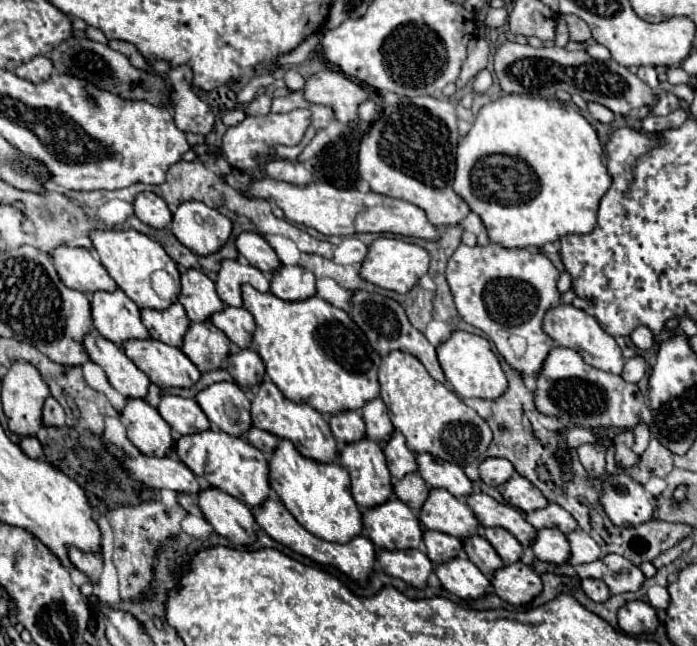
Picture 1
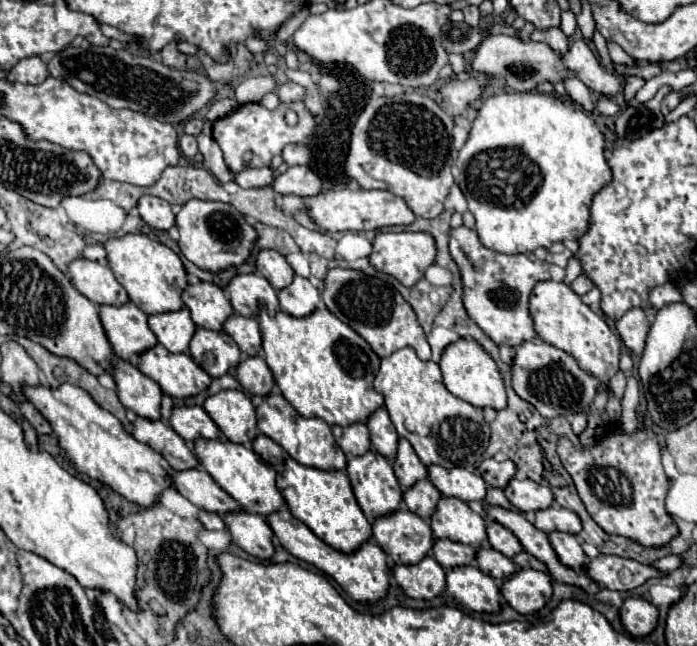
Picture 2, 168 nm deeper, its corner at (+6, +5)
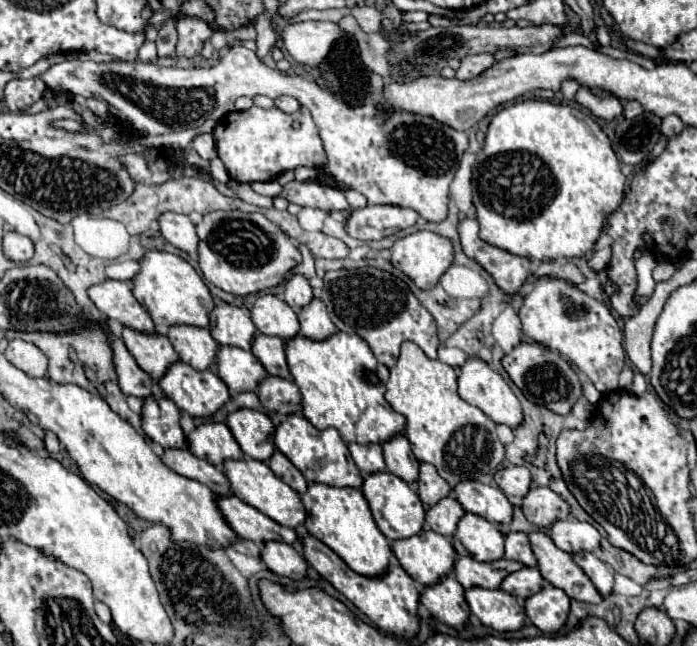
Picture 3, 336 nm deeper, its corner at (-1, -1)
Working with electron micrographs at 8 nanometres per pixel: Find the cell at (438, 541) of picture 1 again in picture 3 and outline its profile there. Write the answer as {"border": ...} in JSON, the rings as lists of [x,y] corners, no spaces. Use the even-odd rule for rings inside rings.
{"border":[[[457,558],[453,574],[457,582],[465,586],[485,586],[491,588],[501,584],[501,578],[513,570],[521,570],[523,564],[517,560],[493,560],[493,562],[477,562],[473,558]]]}

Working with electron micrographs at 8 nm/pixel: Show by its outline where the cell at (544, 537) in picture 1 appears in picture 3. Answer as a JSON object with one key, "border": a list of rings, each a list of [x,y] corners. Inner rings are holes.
{"border":[[[575,552],[573,560],[585,570],[585,574],[591,578],[595,588],[603,594],[609,596],[613,590],[613,570],[599,558],[595,558],[591,552]]]}

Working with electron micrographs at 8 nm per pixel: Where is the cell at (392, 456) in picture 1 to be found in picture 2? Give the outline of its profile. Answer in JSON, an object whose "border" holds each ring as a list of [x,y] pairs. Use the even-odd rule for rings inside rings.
{"border":[[[402,438],[398,442],[398,454],[392,460],[392,468],[402,488],[410,488],[410,484],[416,484],[428,476],[428,468],[418,460],[414,448],[410,448],[410,442]]]}

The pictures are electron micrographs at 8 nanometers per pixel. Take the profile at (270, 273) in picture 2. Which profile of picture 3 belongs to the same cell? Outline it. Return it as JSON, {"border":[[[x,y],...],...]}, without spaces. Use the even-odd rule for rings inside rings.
{"border":[[[291,274],[285,280],[285,290],[283,290],[283,300],[291,306],[291,308],[301,308],[305,306],[305,302],[309,302],[309,298],[313,298],[309,280],[303,274]]]}

